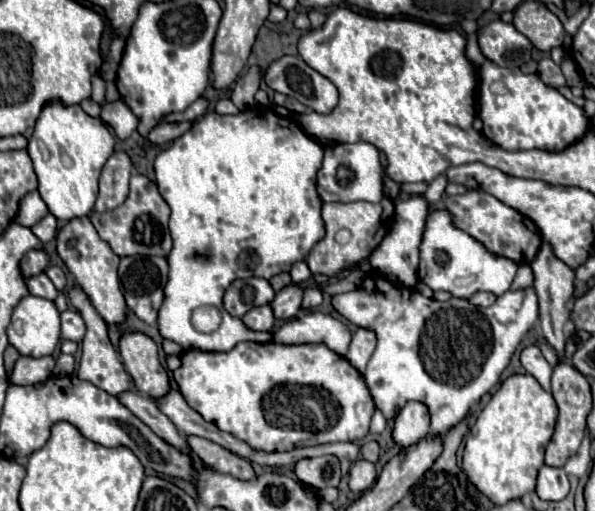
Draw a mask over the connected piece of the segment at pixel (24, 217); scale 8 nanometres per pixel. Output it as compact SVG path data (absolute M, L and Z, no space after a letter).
M30 191L28 195L24 195L22 203L20 203L20 211L16 215L16 221L20 225L26 225L26 227L32 227L36 225L44 215L48 215L48 207L46 203L42 201L40 193L38 191Z

